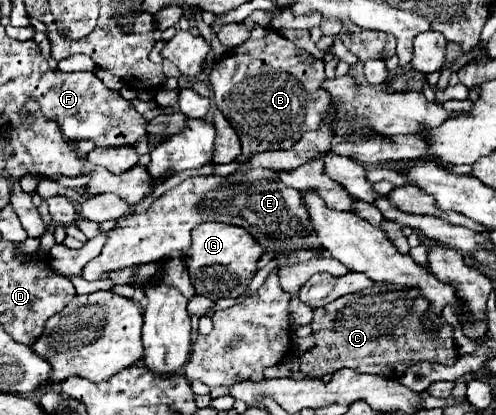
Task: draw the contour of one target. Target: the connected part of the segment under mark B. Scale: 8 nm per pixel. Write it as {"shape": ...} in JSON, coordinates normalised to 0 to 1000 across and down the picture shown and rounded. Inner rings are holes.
{"shape":[[[512,65],[500,104],[472,118],[460,137],[431,152],[423,171],[423,205],[431,219],[435,258],[452,272],[488,340],[488,378],[504,383],[516,369],[548,359],[585,359],[617,316],[637,316],[649,277],[661,267],[661,224],[645,214],[653,186],[653,147],[601,118],[589,99],[573,94],[552,70]]]}

